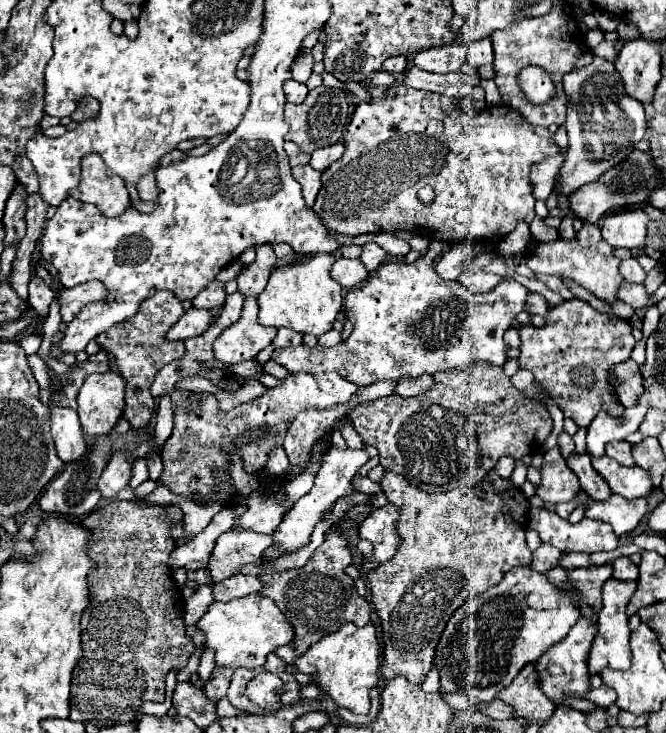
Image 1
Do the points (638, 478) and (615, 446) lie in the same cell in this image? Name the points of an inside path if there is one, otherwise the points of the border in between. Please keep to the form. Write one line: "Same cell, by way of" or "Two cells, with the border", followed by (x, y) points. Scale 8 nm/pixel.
Two cells, with the border (605, 454), (608, 457), (615, 459), (618, 463), (620, 463), (620, 465), (626, 467), (631, 467), (635, 464)

